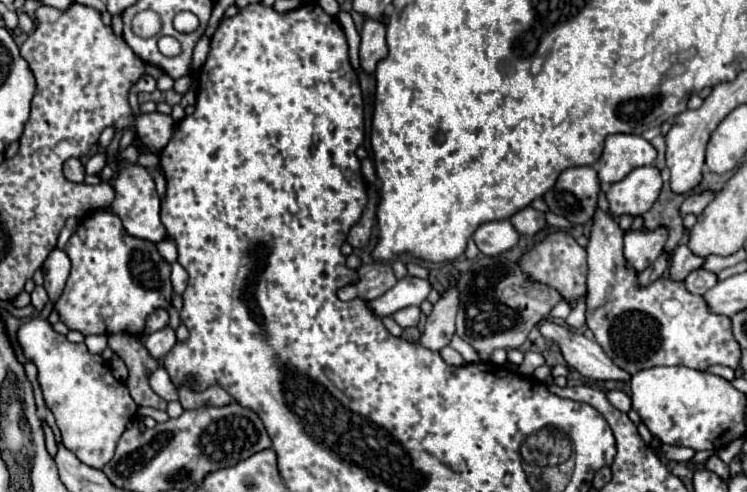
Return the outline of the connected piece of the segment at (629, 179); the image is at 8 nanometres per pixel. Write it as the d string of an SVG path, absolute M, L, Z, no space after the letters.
M640 166L632 170L624 180L614 182L606 198L610 202L610 214L620 218L624 214L646 214L656 202L662 188L662 176L656 166Z

